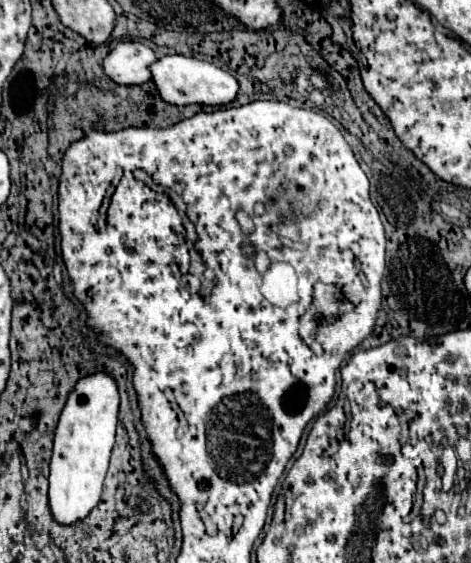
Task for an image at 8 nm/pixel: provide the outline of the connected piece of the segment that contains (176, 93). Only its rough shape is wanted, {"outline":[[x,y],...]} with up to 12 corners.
{"outline":[[164,55],[150,67],[172,105],[228,105],[230,73],[196,57]]}

